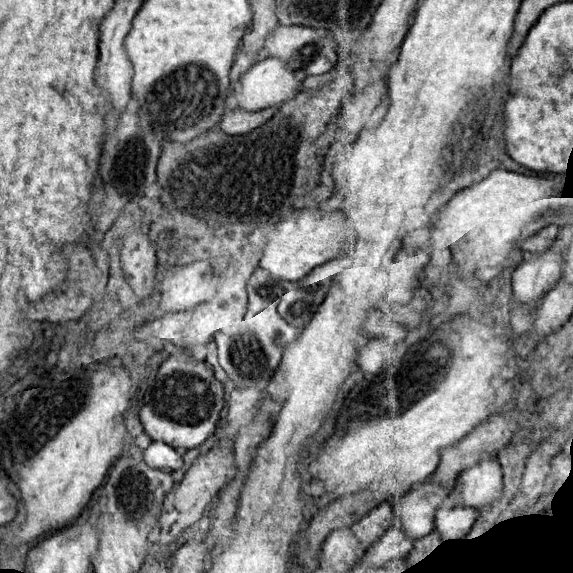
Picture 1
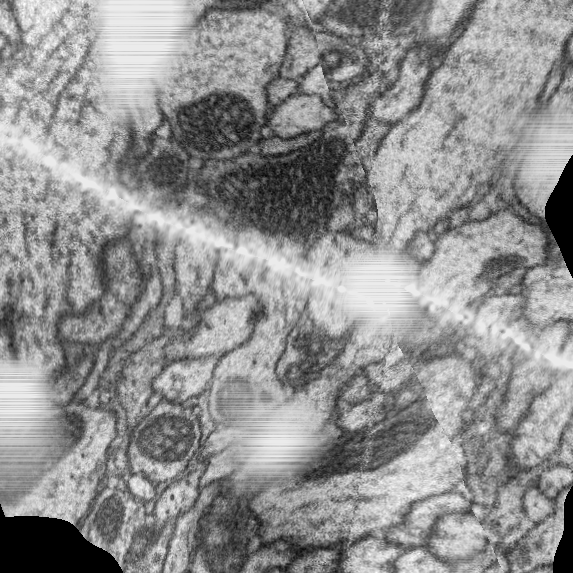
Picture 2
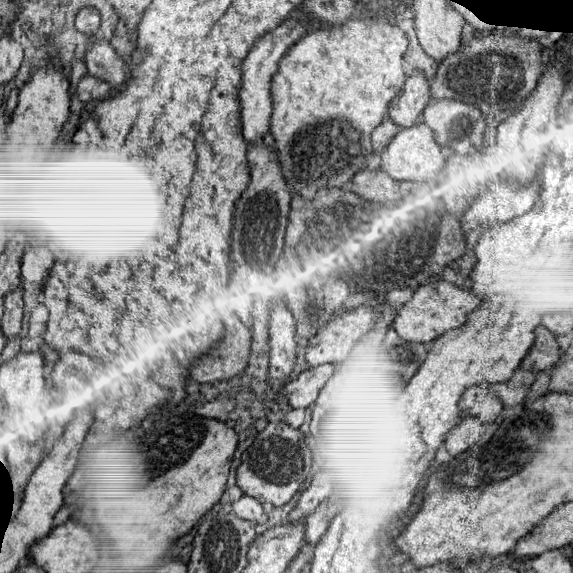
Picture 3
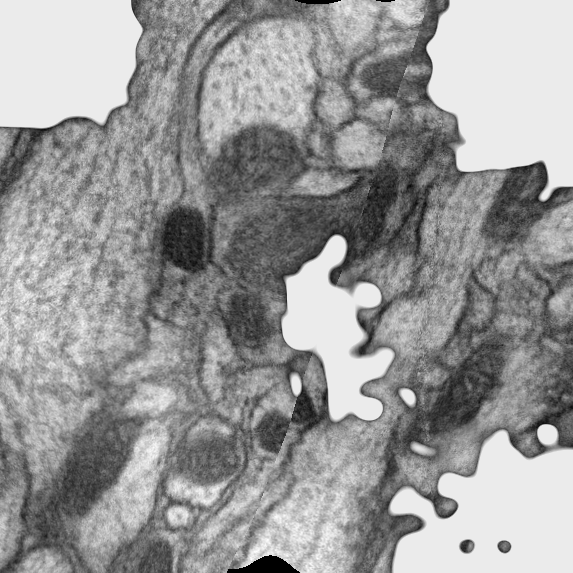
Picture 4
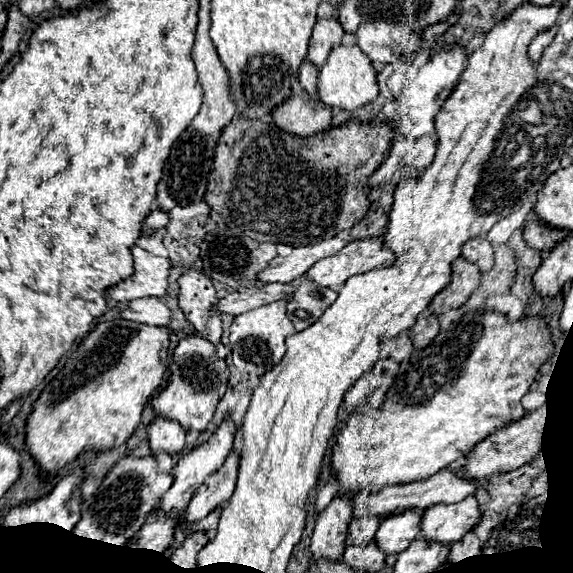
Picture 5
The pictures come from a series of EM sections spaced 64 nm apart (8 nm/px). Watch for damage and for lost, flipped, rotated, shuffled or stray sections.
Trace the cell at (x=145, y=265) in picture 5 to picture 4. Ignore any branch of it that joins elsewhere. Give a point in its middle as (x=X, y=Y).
(x=161, y=356)

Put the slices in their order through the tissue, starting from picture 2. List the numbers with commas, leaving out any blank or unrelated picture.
2, 1, 3, 4, 5

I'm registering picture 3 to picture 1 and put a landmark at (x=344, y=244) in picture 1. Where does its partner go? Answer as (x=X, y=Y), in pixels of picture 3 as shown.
(x=483, y=313)

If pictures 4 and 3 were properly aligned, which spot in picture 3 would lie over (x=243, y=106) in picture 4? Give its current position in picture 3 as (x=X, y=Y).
(x=321, y=101)

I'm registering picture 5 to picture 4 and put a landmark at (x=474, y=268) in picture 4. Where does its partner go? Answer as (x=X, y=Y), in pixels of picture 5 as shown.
(x=460, y=239)

